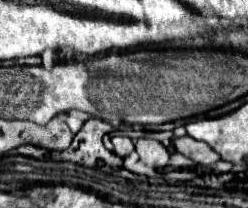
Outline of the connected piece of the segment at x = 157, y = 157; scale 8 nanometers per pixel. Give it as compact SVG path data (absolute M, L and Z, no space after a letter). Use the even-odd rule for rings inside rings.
M141 137L141 139L135 141L135 149L137 149L137 153L139 153L139 159L141 159L145 165L149 165L149 167L163 169L163 167L167 165L167 161L169 161L167 149L165 149L159 141L155 141L155 139L145 139L145 137Z

